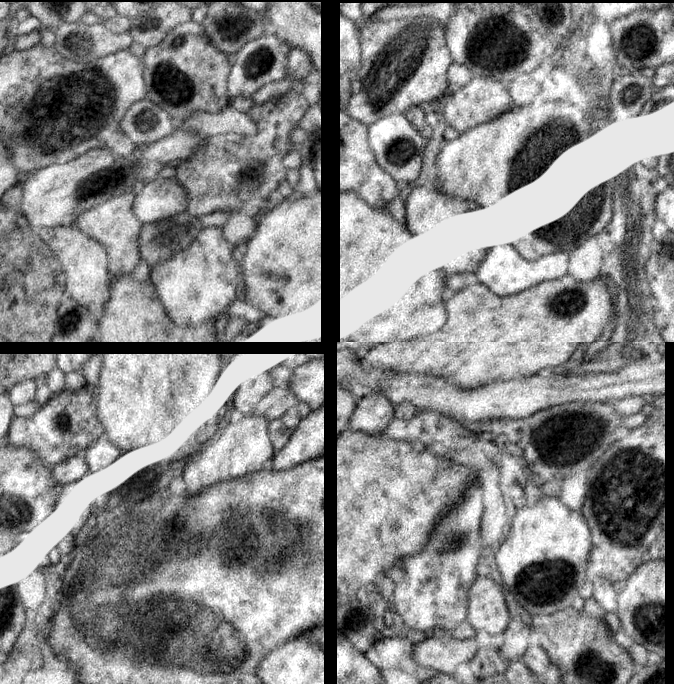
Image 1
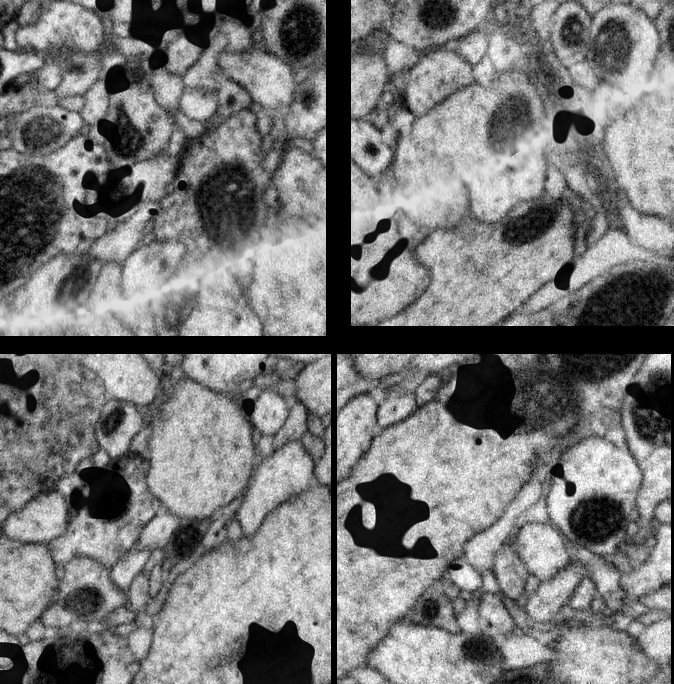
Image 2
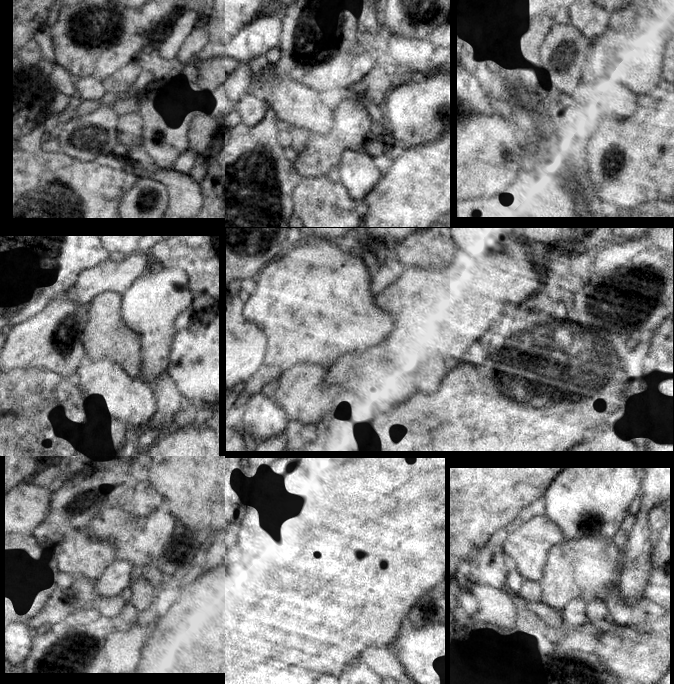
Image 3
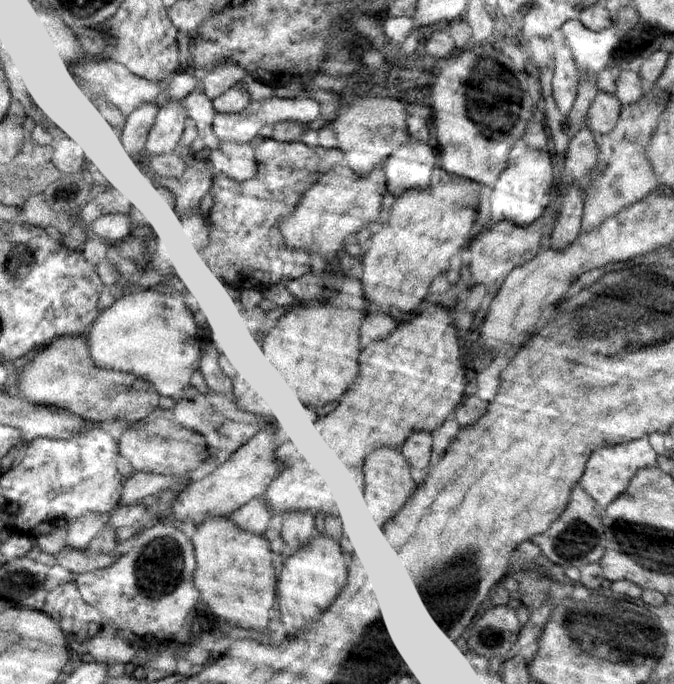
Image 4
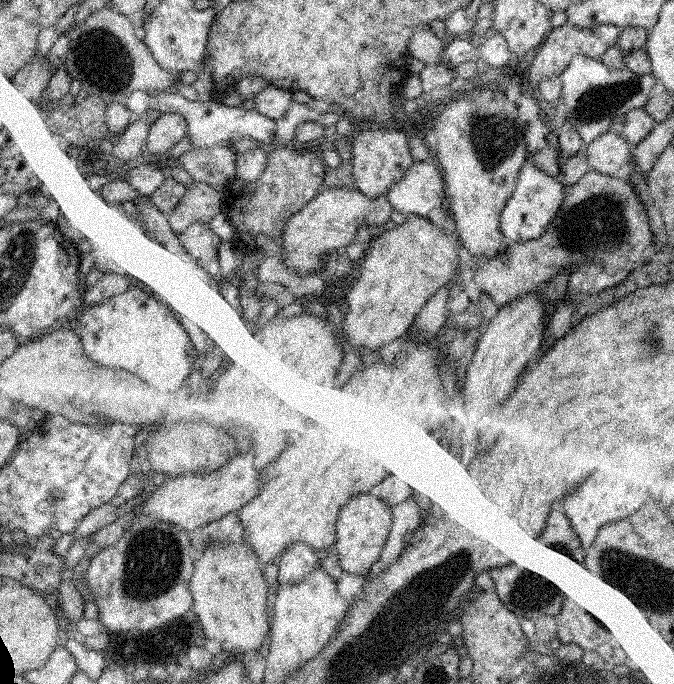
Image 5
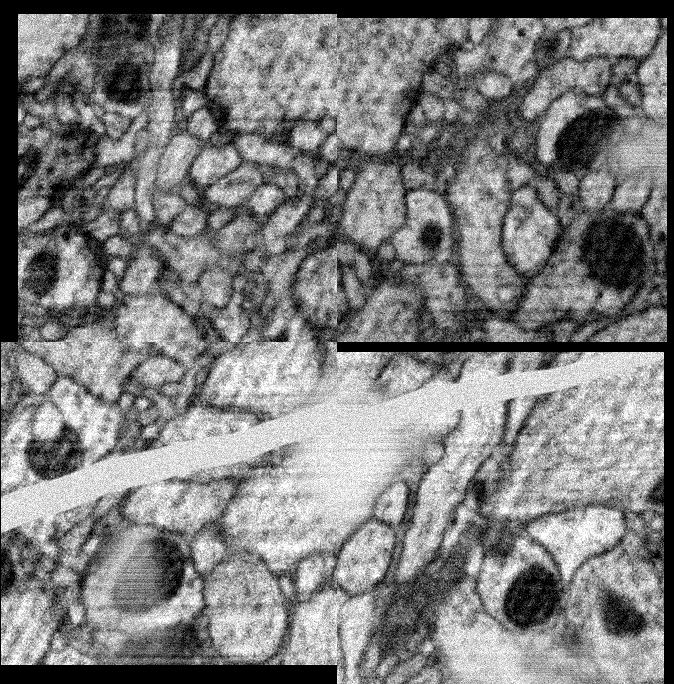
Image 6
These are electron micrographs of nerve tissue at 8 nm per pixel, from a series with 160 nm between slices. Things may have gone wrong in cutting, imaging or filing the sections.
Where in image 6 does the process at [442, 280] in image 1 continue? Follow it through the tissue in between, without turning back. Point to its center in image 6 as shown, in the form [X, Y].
[279, 371]

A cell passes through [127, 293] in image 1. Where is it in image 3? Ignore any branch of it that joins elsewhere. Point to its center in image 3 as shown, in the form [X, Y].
[201, 463]

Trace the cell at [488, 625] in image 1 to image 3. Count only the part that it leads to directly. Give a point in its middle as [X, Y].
[530, 545]

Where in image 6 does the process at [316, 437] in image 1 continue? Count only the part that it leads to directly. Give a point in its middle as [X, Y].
[366, 558]

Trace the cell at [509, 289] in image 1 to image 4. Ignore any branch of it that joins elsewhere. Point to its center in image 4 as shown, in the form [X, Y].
[523, 193]

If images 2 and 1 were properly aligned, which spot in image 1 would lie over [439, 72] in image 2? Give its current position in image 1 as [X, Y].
[490, 107]

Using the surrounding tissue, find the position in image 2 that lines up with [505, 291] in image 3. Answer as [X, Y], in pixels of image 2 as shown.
[522, 286]

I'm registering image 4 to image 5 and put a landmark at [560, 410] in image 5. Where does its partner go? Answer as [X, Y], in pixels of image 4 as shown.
[573, 392]

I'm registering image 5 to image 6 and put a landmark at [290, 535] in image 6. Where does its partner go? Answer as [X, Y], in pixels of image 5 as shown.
[283, 552]

